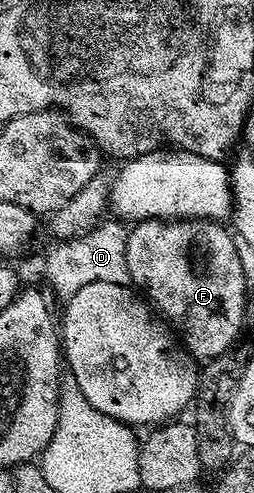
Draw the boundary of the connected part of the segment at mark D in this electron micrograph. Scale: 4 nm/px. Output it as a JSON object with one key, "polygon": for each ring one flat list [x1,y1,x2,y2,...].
{"polygon":[[115,220,104,221,94,229,71,239,62,239,47,258,45,274,52,293,61,300,72,298,86,284,109,283,128,287,132,281,126,259,127,230]]}

